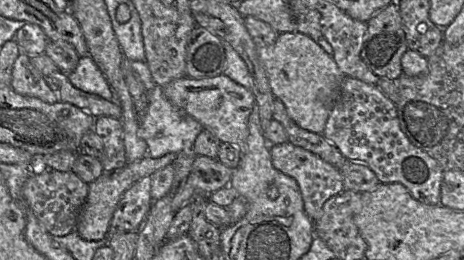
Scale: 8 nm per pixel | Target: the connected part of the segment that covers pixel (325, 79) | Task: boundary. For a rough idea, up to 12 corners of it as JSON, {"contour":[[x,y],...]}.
{"contour":[[279,33],[257,51],[273,95],[323,134],[341,82],[310,36]]}

